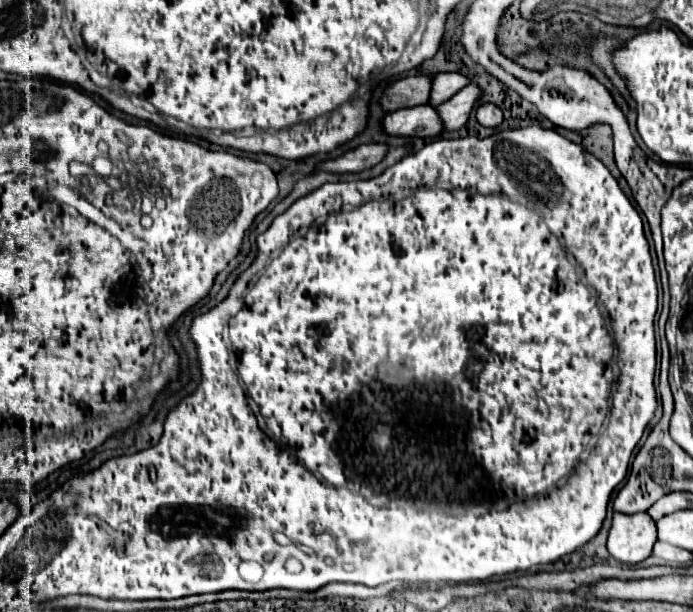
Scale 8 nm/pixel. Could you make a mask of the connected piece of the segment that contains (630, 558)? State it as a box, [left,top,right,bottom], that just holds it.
[608,513,656,565]

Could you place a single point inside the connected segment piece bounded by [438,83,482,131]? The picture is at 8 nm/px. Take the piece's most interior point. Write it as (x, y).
(454, 113)

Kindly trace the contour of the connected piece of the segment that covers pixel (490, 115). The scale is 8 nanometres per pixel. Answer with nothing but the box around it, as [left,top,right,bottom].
[476,103,504,127]

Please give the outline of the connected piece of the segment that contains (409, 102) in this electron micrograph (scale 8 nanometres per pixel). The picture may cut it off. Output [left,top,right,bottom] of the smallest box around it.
[382,75,434,111]

